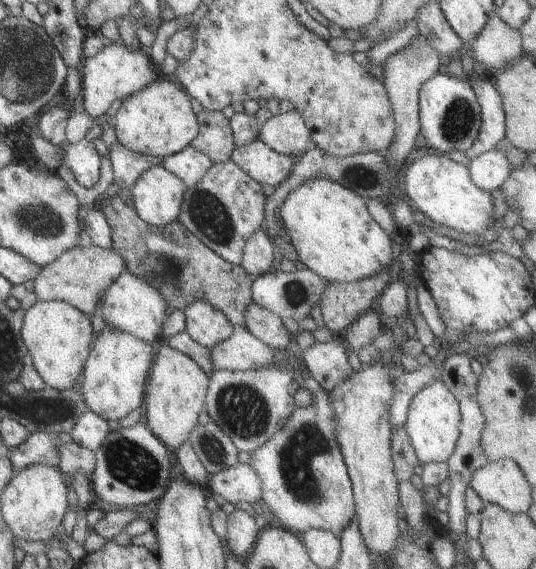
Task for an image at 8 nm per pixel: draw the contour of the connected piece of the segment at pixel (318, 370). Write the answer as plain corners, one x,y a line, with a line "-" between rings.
339,339
331,342
315,342
307,350
301,350
302,360
306,364
311,378
323,387
324,391
331,391
347,376
353,373
348,359
347,351

